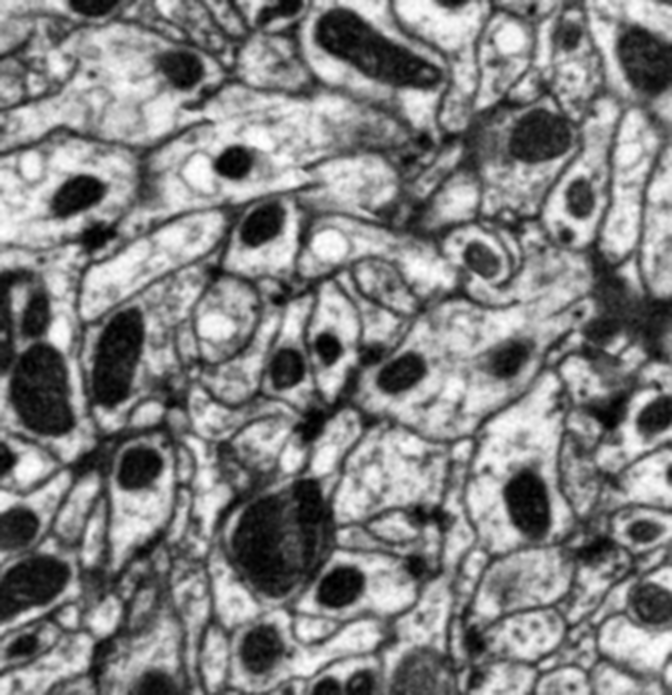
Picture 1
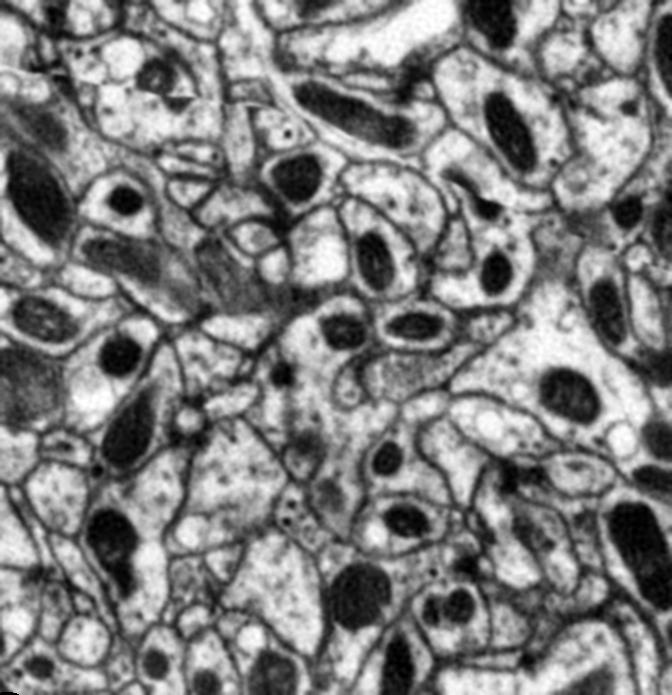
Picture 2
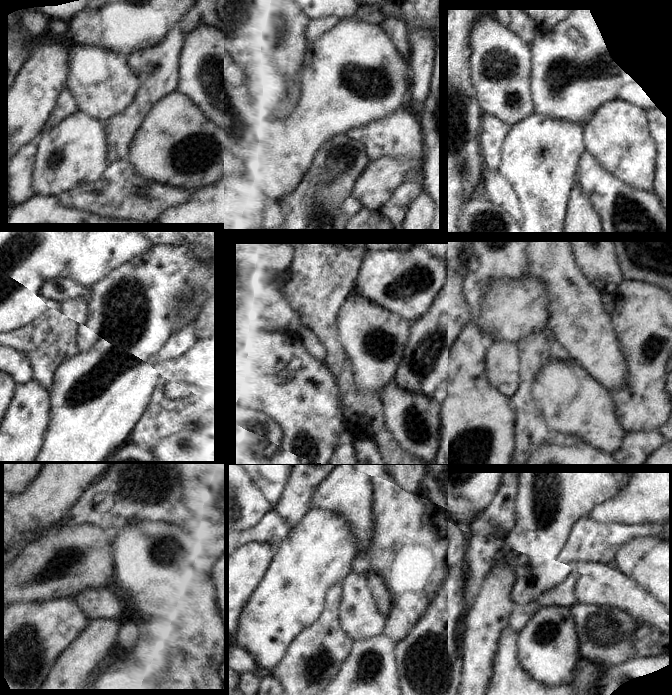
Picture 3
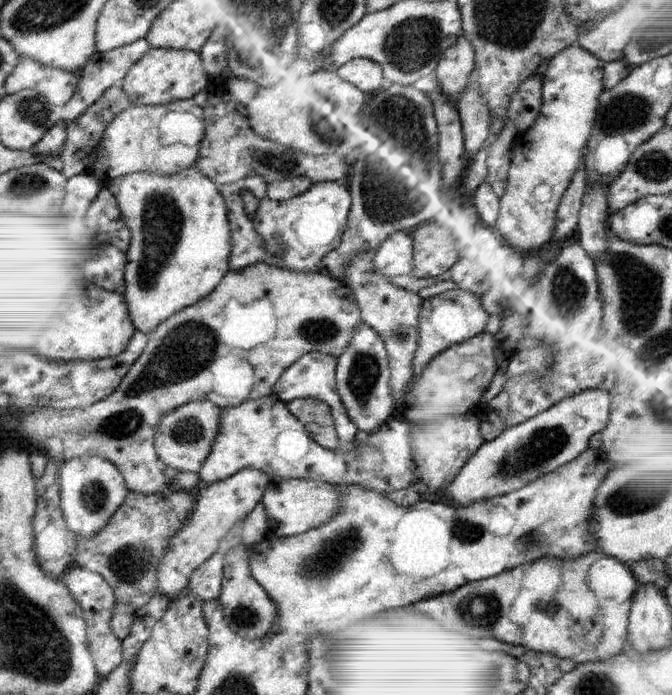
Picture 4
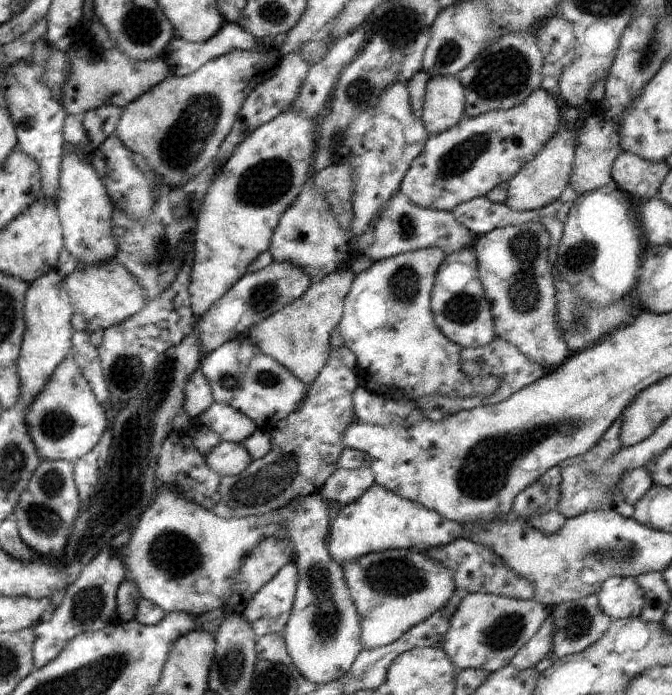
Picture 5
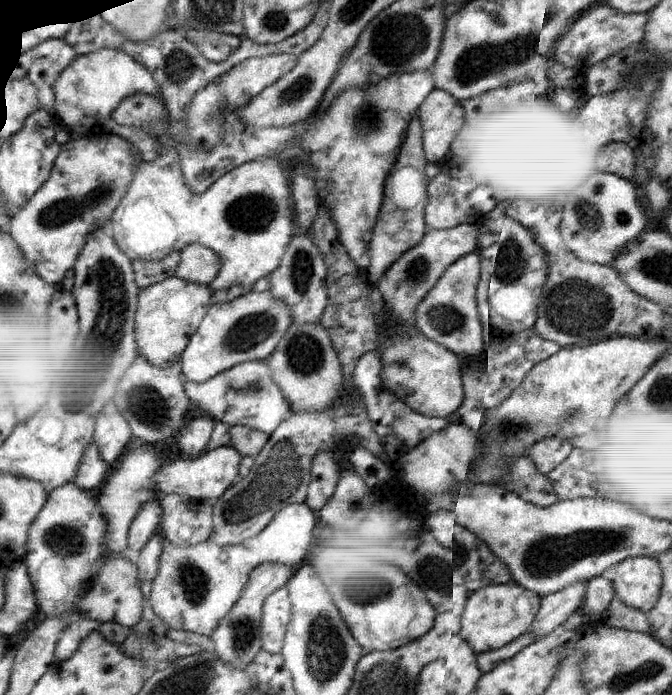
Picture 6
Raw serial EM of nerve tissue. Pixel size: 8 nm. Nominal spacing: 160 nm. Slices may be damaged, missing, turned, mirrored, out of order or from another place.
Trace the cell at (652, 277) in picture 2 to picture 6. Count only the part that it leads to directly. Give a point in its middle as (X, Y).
(217, 47)

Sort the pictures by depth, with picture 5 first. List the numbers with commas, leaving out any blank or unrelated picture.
5, 3, 6, 2, 4, 1

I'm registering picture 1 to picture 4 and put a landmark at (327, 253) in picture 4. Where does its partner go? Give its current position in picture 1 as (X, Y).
(358, 453)

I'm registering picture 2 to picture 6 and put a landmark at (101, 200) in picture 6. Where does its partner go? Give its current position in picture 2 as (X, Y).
(499, 122)

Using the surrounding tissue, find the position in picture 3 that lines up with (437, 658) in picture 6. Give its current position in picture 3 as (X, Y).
(112, 118)

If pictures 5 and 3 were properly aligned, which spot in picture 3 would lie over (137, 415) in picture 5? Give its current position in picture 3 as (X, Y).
(472, 199)

